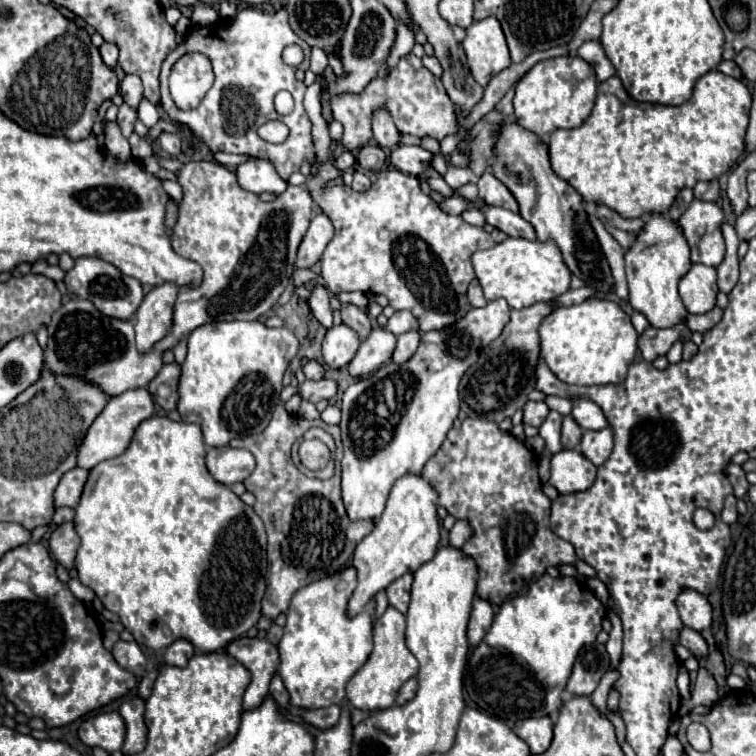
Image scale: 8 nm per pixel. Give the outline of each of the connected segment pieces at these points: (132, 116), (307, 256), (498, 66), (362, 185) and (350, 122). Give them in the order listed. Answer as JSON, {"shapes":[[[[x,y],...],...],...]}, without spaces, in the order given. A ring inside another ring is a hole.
{"shapes":[[[[121,105],[119,107],[119,113],[117,113],[117,125],[121,127],[121,133],[125,135],[125,137],[129,137],[131,133],[133,133],[133,123],[135,123],[135,119],[137,119],[137,111],[135,109],[129,109],[129,105]]],[[[323,213],[315,215],[311,219],[311,225],[309,225],[301,245],[299,245],[295,267],[313,267],[321,259],[323,249],[327,247],[331,237],[333,237],[331,221]]],[[[485,17],[467,27],[463,41],[471,75],[479,85],[487,85],[489,79],[511,65],[505,35],[497,17]]],[[[355,171],[351,189],[353,189],[353,191],[367,191],[369,187],[371,187],[371,181],[369,181],[369,177],[367,177],[365,173],[361,173],[361,171]]],[[[413,53],[399,59],[399,63],[389,71],[387,77],[375,77],[361,95],[333,95],[331,97],[331,111],[333,119],[339,121],[345,129],[341,145],[357,153],[361,147],[373,141],[371,121],[375,111],[387,109],[393,117],[393,123],[401,133],[417,135],[417,137],[433,137],[443,141],[447,135],[457,135],[461,131],[461,121],[453,109],[453,103],[445,89],[441,89],[437,77],[421,63],[419,57]]]]}

